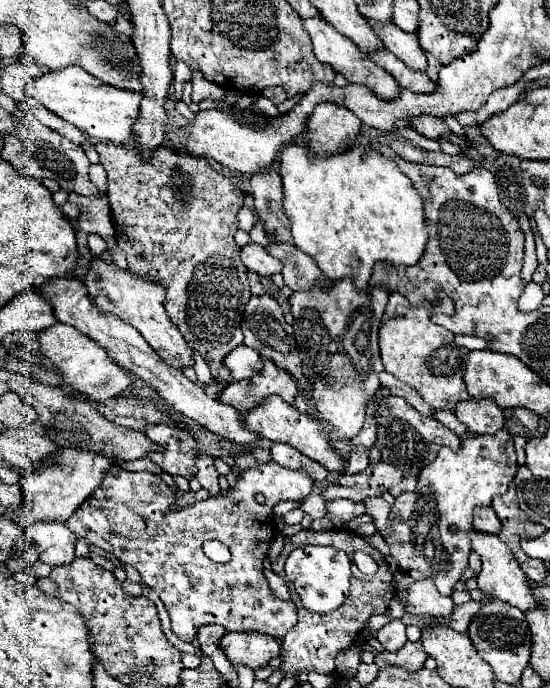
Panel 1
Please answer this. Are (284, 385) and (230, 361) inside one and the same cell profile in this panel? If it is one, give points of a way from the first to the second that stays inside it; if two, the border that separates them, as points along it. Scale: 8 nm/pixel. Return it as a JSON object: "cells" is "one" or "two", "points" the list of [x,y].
{"cells":"two","points":[[229,382],[240,382],[241,380],[246,380],[247,378],[251,378],[251,376],[255,376],[255,374],[258,374],[263,369],[262,357]]}

